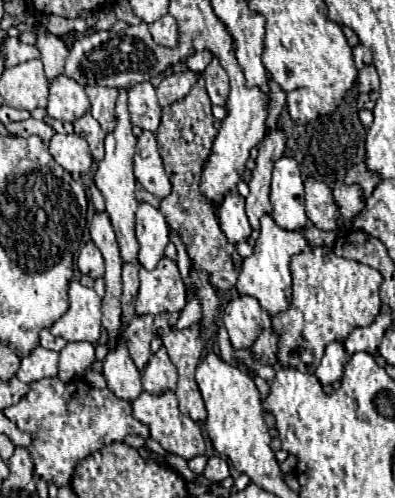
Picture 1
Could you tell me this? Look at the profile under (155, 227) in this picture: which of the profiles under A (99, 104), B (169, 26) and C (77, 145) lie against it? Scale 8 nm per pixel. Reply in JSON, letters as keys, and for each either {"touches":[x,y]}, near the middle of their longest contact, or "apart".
{"A":"apart","B":"apart","C":"apart"}

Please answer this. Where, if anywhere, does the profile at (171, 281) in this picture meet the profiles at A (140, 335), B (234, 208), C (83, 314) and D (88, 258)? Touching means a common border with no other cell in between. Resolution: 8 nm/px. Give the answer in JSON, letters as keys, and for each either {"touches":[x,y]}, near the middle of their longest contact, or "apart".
{"A":{"touches":[146,315]},"B":"apart","C":"apart","D":"apart"}

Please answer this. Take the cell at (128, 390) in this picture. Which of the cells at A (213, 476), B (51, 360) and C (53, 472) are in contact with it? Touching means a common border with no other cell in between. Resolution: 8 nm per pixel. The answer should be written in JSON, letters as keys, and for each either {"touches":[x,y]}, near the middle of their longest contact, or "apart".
{"A":"apart","B":"apart","C":{"touches":[116,396]}}

